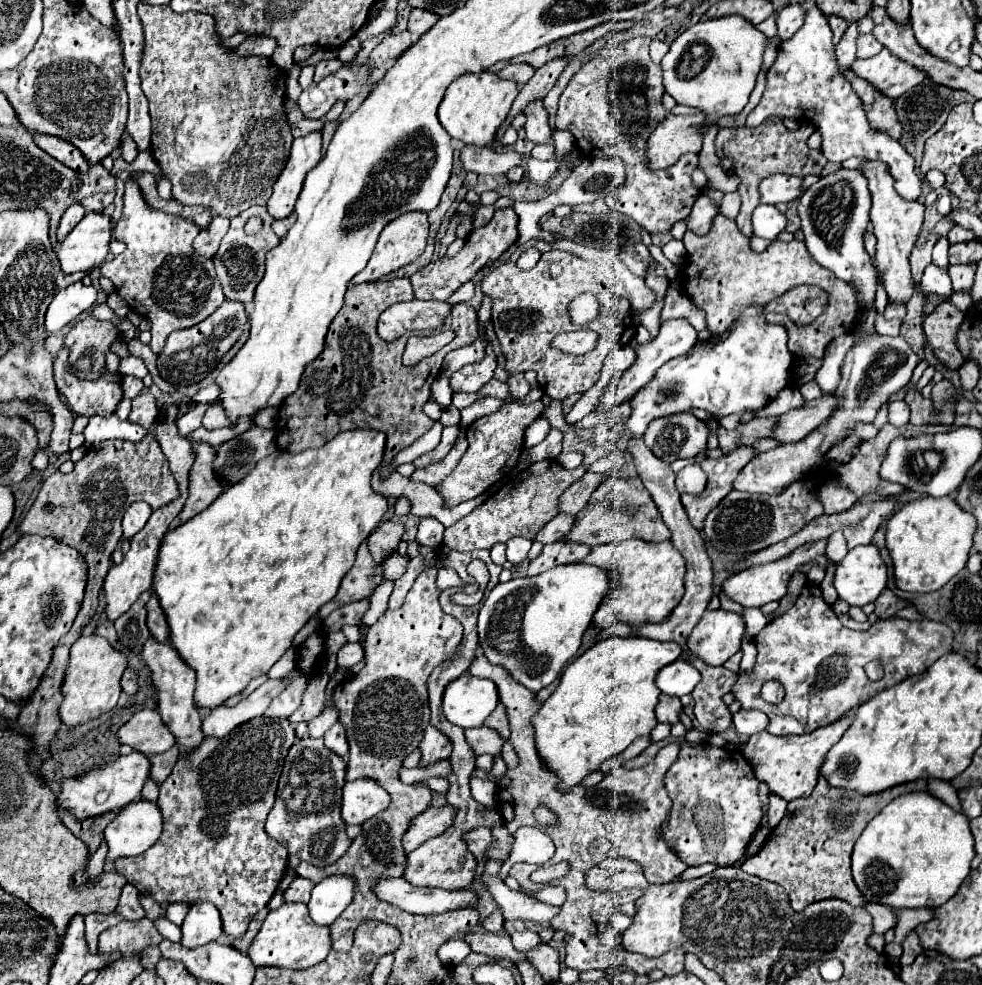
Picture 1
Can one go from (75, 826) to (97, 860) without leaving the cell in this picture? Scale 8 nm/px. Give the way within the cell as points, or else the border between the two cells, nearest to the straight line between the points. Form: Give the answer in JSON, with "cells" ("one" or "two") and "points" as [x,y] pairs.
{"cells":"two","points":[[90,856],[96,853],[97,849],[99,848],[99,844],[103,841],[103,839]]}

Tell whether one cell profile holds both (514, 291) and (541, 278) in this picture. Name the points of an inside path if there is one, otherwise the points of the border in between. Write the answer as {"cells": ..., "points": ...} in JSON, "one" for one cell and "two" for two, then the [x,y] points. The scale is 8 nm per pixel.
{"cells":"one","points":[[524,276]]}

